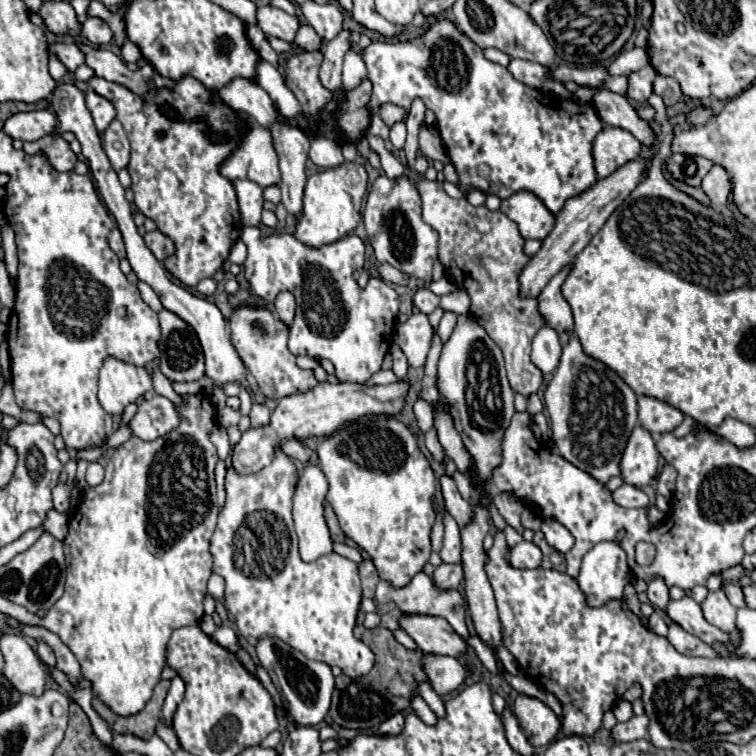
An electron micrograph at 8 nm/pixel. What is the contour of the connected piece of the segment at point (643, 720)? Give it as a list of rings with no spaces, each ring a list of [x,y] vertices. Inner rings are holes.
[[[632,716],[628,722],[624,724],[616,724],[612,728],[612,736],[616,742],[634,742],[640,738],[648,736],[648,716]]]

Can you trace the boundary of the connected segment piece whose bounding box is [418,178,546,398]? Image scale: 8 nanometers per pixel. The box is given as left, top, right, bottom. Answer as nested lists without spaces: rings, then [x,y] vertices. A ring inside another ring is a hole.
[[[420,180],[418,192],[422,198],[422,216],[424,222],[430,224],[438,232],[438,260],[446,268],[446,276],[452,278],[460,288],[464,288],[472,300],[470,314],[486,330],[486,334],[500,346],[506,360],[508,382],[514,392],[528,398],[538,392],[542,386],[542,370],[538,370],[530,362],[530,346],[536,332],[546,326],[546,320],[538,312],[538,298],[520,296],[520,272],[530,262],[530,256],[524,252],[524,238],[516,230],[516,224],[506,218],[502,212],[490,212],[486,206],[472,206],[466,198],[450,198],[438,182]]]

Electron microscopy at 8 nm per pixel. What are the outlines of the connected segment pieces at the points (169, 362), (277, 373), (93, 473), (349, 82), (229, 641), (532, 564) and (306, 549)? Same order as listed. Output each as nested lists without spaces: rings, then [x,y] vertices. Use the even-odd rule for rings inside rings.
[[[162,308],[158,312],[160,318],[160,328],[162,328],[162,338],[160,338],[160,370],[168,380],[176,382],[194,382],[204,376],[204,352],[200,346],[200,340],[192,326],[184,322],[180,316],[174,312]]]
[[[238,306],[230,316],[230,338],[232,344],[250,370],[250,374],[256,378],[260,390],[270,400],[280,400],[292,394],[304,394],[312,390],[318,380],[312,370],[302,370],[296,364],[296,356],[288,350],[288,336],[290,328],[278,320],[266,306]]]
[[[90,462],[88,470],[86,470],[86,482],[88,486],[98,486],[104,478],[104,468],[100,462]]]
[[[348,50],[344,54],[344,68],[342,68],[342,84],[344,84],[344,88],[356,86],[364,78],[366,78],[366,66],[364,66],[362,58],[354,50]]]
[[[220,626],[214,634],[212,634],[212,640],[218,642],[222,648],[230,650],[230,652],[236,652],[240,648],[240,642],[238,642],[238,634],[228,628],[228,626]]]
[[[522,540],[508,552],[508,560],[514,568],[538,568],[540,566],[542,552],[534,542]]]
[[[308,462],[298,476],[298,486],[294,492],[294,524],[296,524],[296,534],[300,538],[300,556],[304,558],[304,562],[312,562],[312,560],[332,552],[332,540],[330,540],[328,526],[326,526],[324,514],[322,514],[322,502],[324,502],[326,492],[328,492],[326,476],[318,468],[318,464]]]

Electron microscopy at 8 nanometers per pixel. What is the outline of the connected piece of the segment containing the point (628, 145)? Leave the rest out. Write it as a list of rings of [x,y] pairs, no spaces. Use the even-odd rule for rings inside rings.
[[[604,126],[604,130],[594,138],[594,166],[598,180],[610,176],[620,166],[638,160],[642,146],[640,142],[622,128]]]

